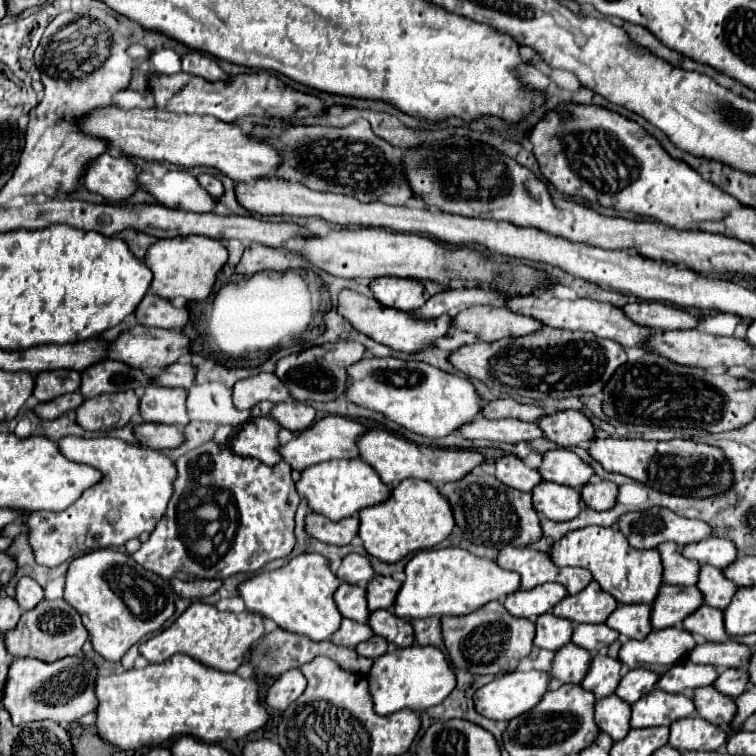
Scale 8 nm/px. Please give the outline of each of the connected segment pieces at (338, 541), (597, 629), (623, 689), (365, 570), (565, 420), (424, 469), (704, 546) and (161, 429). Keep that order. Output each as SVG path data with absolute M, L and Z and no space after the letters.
M308 513L306 515L306 531L324 543L330 545L348 545L352 541L352 537L356 537L358 533L358 517L348 517L348 519L340 519L340 521L330 521L328 517L320 515L320 513Z
M578 625L572 635L572 643L596 653L602 647L608 647L618 639L618 631L610 629L608 625Z
M632 669L622 677L622 681L616 689L616 695L620 699L624 699L626 703L636 703L642 695L646 695L654 689L656 681L658 681L656 673L652 673L648 669Z
M350 553L348 557L344 557L340 569L336 571L338 579L344 581L344 583L350 583L350 585L368 585L374 577L374 569L370 565L370 559L364 557L364 555L356 555L356 553Z
M560 411L538 421L544 435L560 447L586 447L596 435L592 421L582 411Z
M368 431L366 435L360 437L358 441L358 449L360 449L360 457L372 465L380 479L386 485L398 485L404 479L424 479L428 483L436 483L438 487L444 483L452 483L452 481L460 481L464 479L464 475L468 475L474 467L478 467L480 463L484 463L484 455L478 451L466 451L466 449L436 449L436 447L424 447L424 445L416 445L412 441L400 439L388 431Z
M708 537L704 541L686 545L684 555L688 559L702 563L702 565L708 563L708 565L714 565L718 569L724 569L738 557L738 549L732 541L728 541L724 537Z
M140 423L134 429L134 435L138 437L140 445L162 451L162 449L176 449L184 443L184 431L180 431L174 425L162 425L162 423Z

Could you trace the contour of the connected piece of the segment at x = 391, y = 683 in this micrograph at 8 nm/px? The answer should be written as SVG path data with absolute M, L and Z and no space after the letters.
M412 645L406 649L394 649L378 657L368 673L368 683L374 711L378 715L390 715L406 707L414 711L426 711L428 707L442 703L456 687L456 675L440 649Z

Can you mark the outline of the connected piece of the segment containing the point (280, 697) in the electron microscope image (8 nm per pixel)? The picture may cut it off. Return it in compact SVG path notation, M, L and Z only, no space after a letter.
M300 669L296 671L286 671L284 675L280 675L280 679L276 679L276 683L268 689L266 695L266 703L272 709L284 711L292 701L296 701L306 689L306 679L300 673Z

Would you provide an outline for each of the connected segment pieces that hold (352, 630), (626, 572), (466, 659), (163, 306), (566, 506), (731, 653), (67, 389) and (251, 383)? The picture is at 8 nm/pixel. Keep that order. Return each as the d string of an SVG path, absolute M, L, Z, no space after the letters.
M344 619L340 631L332 635L332 643L344 645L344 647L356 647L362 641L368 641L372 637L372 629L364 623L356 623L352 619Z
M584 527L564 535L552 547L552 561L558 567L584 567L604 591L616 595L618 603L652 603L662 585L662 559L658 549L640 551L630 547L628 539L612 527Z
M492 601L480 611L462 617L442 617L442 637L452 663L476 675L498 675L516 671L520 659L530 655L536 625L530 619L512 617L500 601Z
M146 295L136 309L136 321L144 327L160 327L180 331L190 319L190 311L186 307L176 309L168 299Z
M542 481L540 487L534 487L532 501L536 511L552 521L570 521L582 511L582 499L578 489L550 481Z
M726 641L726 643L702 643L696 645L694 651L690 653L692 663L704 663L712 665L716 669L742 669L748 667L748 661L752 657L752 649L736 643L736 641Z
M44 371L36 377L34 397L38 403L48 403L64 393L74 393L80 389L80 373L78 371Z
M258 373L234 385L236 409L252 409L262 401L284 403L288 397L290 397L288 387L274 373Z

